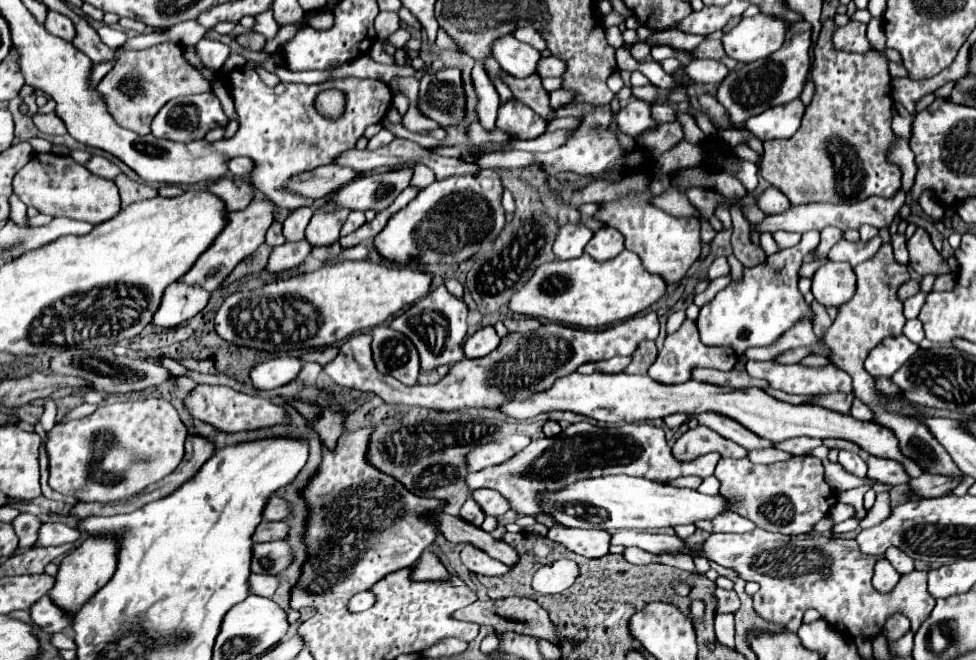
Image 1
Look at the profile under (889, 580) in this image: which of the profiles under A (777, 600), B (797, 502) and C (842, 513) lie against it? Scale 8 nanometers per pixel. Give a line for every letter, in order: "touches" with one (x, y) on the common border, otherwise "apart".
A: touches (872, 577)
B: apart
C: apart

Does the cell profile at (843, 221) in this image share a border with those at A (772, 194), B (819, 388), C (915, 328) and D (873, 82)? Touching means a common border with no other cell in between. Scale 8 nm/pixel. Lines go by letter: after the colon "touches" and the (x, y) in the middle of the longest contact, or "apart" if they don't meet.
A: touches (780, 212)
B: apart
C: apart
D: touches (847, 202)

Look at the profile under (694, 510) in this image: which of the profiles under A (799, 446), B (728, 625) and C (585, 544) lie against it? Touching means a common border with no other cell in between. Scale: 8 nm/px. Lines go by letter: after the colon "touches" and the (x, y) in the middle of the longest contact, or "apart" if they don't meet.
A: apart
B: apart
C: touches (578, 527)

